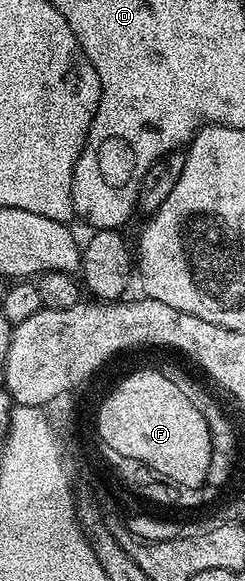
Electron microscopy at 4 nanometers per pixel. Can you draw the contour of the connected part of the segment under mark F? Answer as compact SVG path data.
M137 373L137 377L129 377L113 397L109 397L109 405L101 409L101 433L105 433L107 445L113 449L121 449L121 453L129 453L129 457L141 457L141 461L149 461L149 465L157 465L161 473L169 473L169 477L177 477L177 481L185 481L185 485L194 485L200 490L207 479L207 467L211 463L211 435L207 431L207 419L199 415L195 403L191 399L185 401L165 377L157 377L157 373Z

